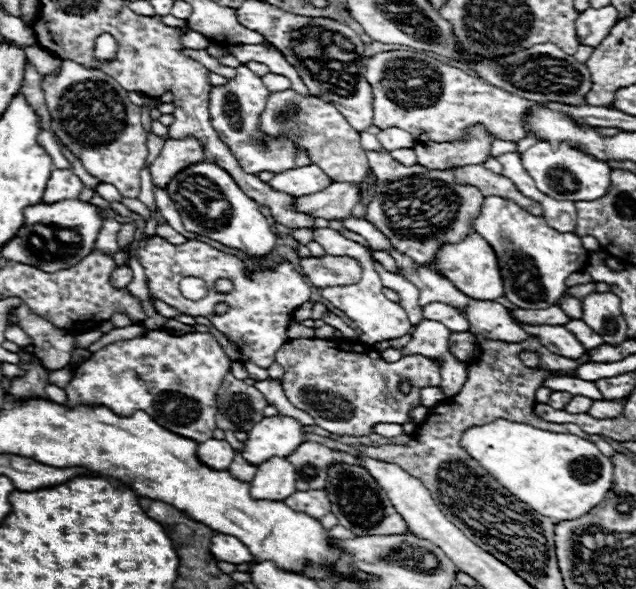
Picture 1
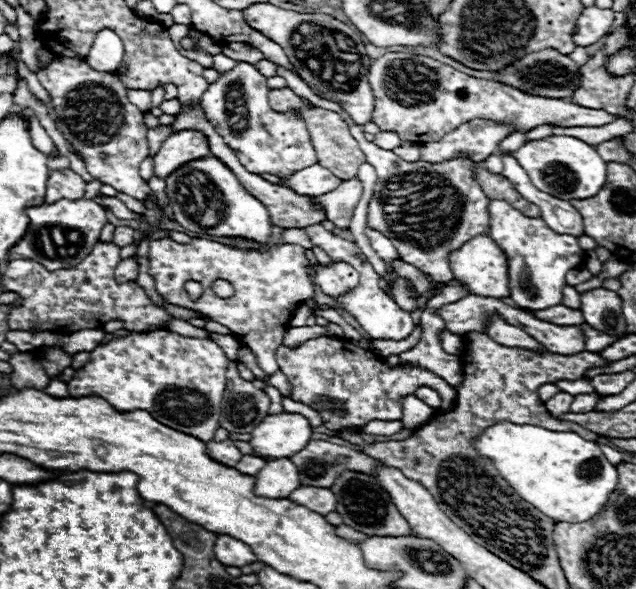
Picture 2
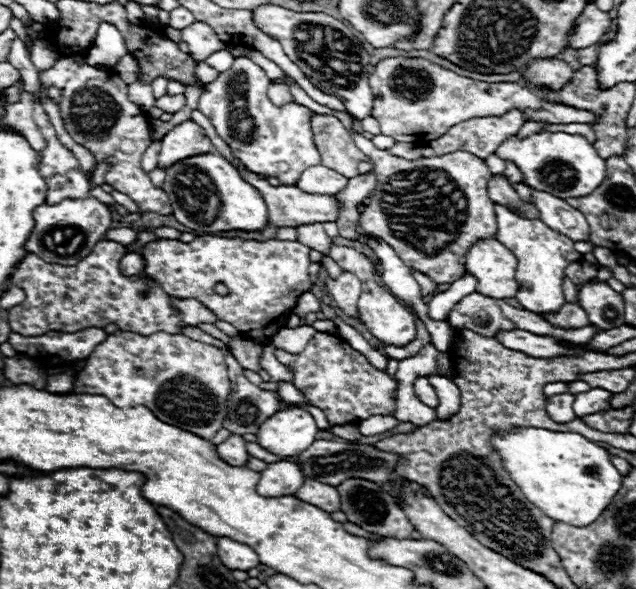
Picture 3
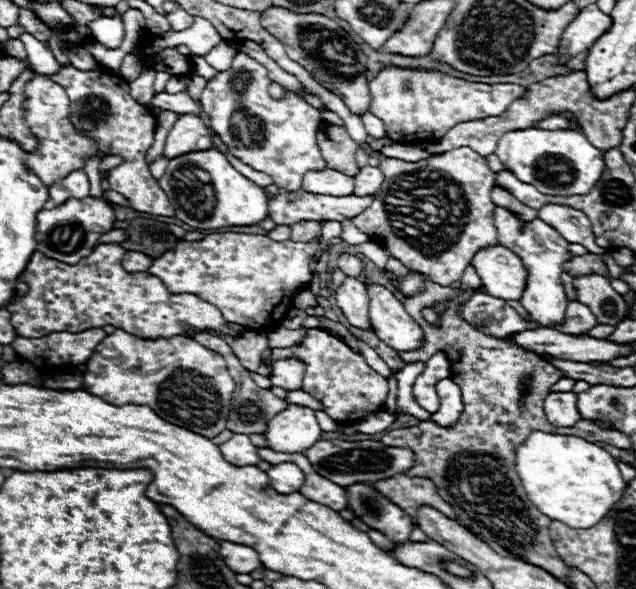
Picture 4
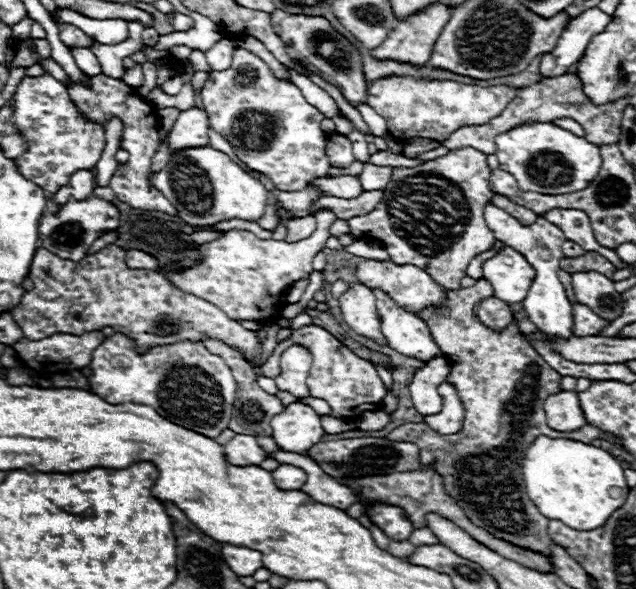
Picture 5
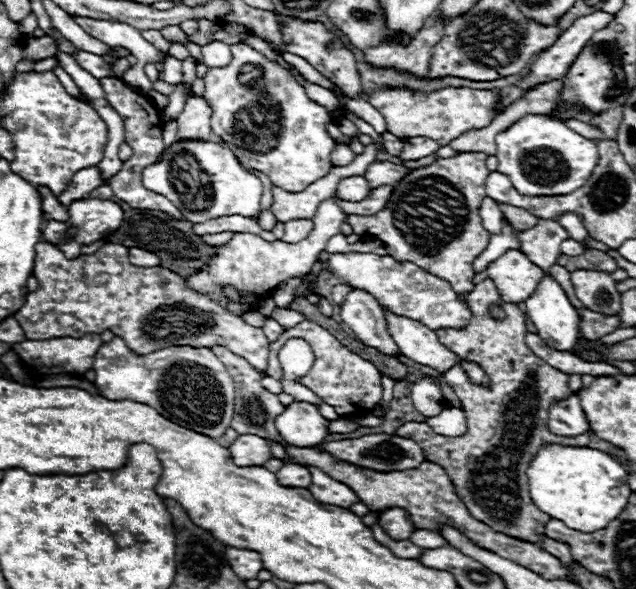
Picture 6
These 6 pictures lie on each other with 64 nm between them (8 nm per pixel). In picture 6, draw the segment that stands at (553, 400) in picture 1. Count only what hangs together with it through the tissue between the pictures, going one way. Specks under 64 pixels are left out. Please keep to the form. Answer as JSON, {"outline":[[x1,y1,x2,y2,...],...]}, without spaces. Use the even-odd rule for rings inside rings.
{"outline":[[572,394,572,396,560,400,558,404,552,404,552,408,548,408,548,428,550,428,550,432,560,434,560,436,576,436,590,428,576,394]]}

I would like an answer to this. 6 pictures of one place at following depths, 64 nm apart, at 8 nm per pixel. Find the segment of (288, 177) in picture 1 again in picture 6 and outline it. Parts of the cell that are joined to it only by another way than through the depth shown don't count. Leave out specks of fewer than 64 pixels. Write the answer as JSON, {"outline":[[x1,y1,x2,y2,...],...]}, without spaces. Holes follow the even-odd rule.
{"outline":[[350,176,338,182,336,186,336,196,340,196,342,200,350,200,350,202,358,202,362,198,366,198,372,190,368,188,366,180,362,176]]}

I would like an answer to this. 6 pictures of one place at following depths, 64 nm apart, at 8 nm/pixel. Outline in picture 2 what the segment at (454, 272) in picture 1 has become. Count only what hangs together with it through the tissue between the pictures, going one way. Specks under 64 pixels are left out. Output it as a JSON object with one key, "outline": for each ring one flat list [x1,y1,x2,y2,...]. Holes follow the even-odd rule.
{"outline":[[476,236,476,238,468,240,468,244,460,246,456,252,450,252,448,264,452,268,454,280,464,284,472,294,484,296,484,298,504,298,504,296,508,296,506,254,488,236]]}

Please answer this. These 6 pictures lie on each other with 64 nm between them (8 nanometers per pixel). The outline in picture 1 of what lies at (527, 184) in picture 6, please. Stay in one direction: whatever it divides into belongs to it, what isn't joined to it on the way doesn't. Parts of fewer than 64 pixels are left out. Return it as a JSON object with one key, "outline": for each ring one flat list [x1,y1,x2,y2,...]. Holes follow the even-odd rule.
{"outline":[[536,142,532,148,520,154,522,166,532,176,536,188,554,200,598,200,606,196,610,188,610,166,606,162,598,162,574,146,562,144,558,150,552,150,546,142]]}

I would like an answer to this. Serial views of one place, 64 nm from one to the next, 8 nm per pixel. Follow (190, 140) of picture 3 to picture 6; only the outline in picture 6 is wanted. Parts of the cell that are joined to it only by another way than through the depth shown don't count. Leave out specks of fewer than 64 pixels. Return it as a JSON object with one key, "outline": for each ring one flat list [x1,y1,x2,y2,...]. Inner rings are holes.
{"outline":[[192,96,182,114,178,116,178,134,176,140,210,140,212,128,210,128,212,110,206,104,202,96]]}

